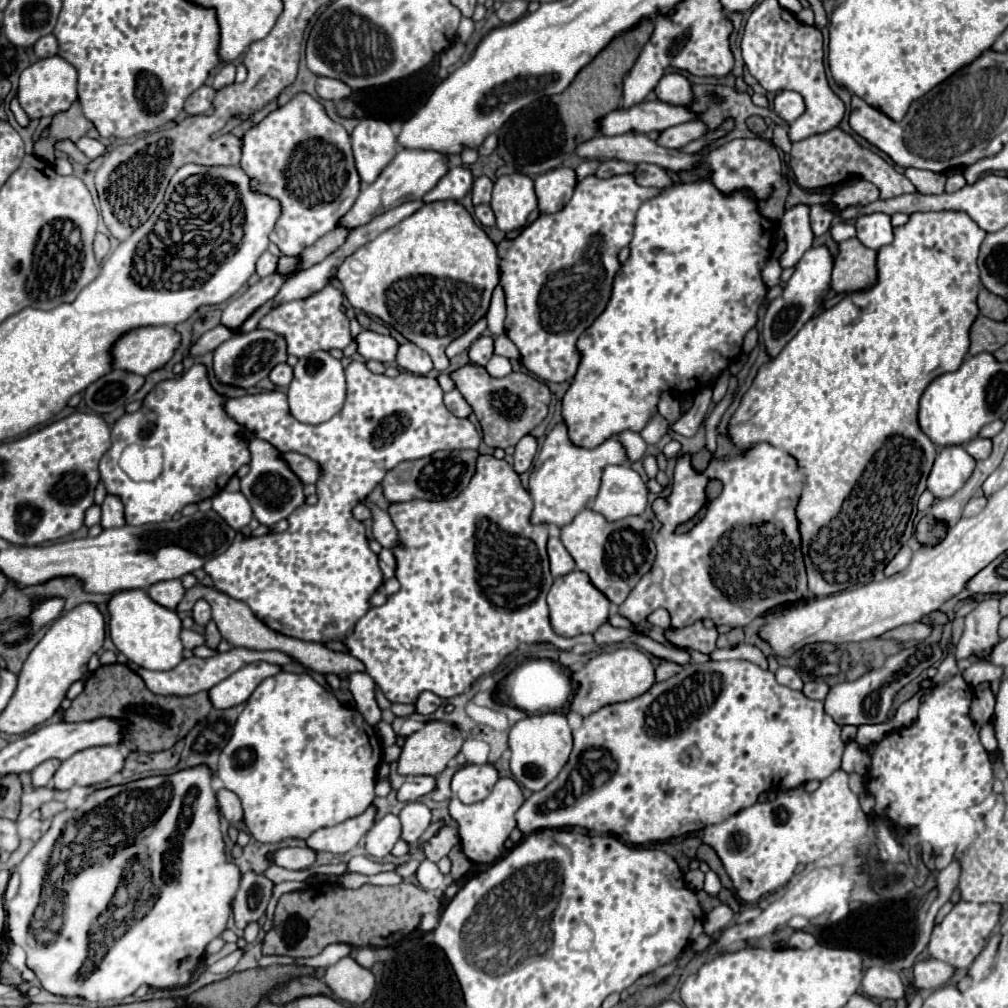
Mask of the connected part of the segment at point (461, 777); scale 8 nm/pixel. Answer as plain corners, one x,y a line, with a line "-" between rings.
485,763
485,765
465,765
461,767
453,781
451,781
451,791
455,797
459,797
461,803
477,803
477,801
483,801
495,781
499,779
497,771
493,765

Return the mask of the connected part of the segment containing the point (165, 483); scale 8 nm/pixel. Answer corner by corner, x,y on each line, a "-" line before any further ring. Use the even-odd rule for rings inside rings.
193,365
187,373
183,373
181,377
175,379
167,379
157,383
157,387
145,397
143,407
135,413
127,413
123,415
111,429
111,449
103,455
101,463
99,463
99,471
101,471
101,481
107,489
109,495
115,495
121,499
121,503
125,505
125,517
129,525
145,525
145,523
159,523
159,521
171,521
175,513
179,513
187,503
199,503
203,499
213,497
215,493
219,493
225,483
239,471
241,465
249,463
249,449
247,449
247,441
241,441
235,433
237,431
245,431
241,425
235,425
235,421
231,421
231,417
227,417
227,413
223,413
223,397
217,395
207,379
207,369
205,365
-
127,445
143,445
143,447
161,447
163,449
163,473
161,477
157,477
155,481
143,481
143,483
135,483
131,481
119,463
121,451

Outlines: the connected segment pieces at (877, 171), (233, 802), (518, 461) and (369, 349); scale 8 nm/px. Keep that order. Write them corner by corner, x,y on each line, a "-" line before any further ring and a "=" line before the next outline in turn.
833,129
833,131
821,133
821,135
807,137
807,141
797,141
797,143
793,143
793,149
789,155
791,155
789,165
795,173
797,183
803,189
819,189
819,187
827,187
827,185
845,183
851,179
865,179
879,187
881,199
891,199
891,197
897,197
903,193
917,191
915,185
903,173
897,173
883,157
861,147
849,133
845,133
841,129
=
221,789
219,795
217,795
217,801
219,801
219,807
221,807
221,813
225,815
225,819
229,823
239,823
243,819
243,809
241,809
241,801
239,797
229,791
229,789
=
531,435
523,437
523,439
517,443
513,455
513,469
515,469
517,475
523,475
523,473
529,471
535,453
537,453
537,441
535,441
=
361,331
357,335
357,345
359,345
357,351
365,359
375,359
381,363
393,363
397,357
397,349
399,349
399,343
395,337
379,335
373,331

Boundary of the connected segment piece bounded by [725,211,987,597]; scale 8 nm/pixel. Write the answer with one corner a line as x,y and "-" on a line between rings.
935,211
935,213
913,213
911,217
909,217
909,223
907,225
903,225
903,227
895,227
895,239
893,239
893,243
889,243
889,245
885,245
883,249
879,249
879,253
877,253
877,265
879,265
879,281
871,287
871,289
865,289
863,293
849,293
849,295
845,295
835,307
831,307
831,309
827,309
827,311
823,311
821,315
817,315
817,317
813,317
811,321
807,321
807,325
803,325
803,329
783,347
783,351
775,357
775,359
769,359
767,363
763,363
761,367
759,367
759,371
757,371
757,375
755,375
755,379
753,379
753,385
743,393
743,397
741,397
741,403
739,403
739,407
735,409
735,413
731,415
731,419
729,419
729,429
727,429
727,435
725,437
729,437
731,439
731,443
739,449
739,451
747,451
747,449
751,449
751,447
755,447
757,443
769,443
769,445
773,445
773,447
777,447
777,449
783,449
783,451
787,451
791,457
795,457
797,459
797,463
799,463
799,467
803,467
805,469
805,481
803,481
803,493
801,493
801,497
797,499
797,507
795,507
795,517
797,517
797,521
799,521
799,533
801,533
801,551
803,551
803,559
805,559
805,567
807,567
807,577
809,577
809,591
815,595
815,597
827,597
827,595
833,595
833,593
839,593
839,591
845,591
845,589
853,589
853,587
857,587
857,585
865,585
865,583
869,583
869,581
873,581
873,575
877,573
877,571
883,571
885,569
885,565
897,555
897,551
903,547
903,543
907,543
911,537
913,537
913,519
915,519
915,515
917,515
917,501
919,501
919,497
921,497
921,493
925,491
925,481
927,481
927,477
929,477
929,473
931,473
931,467
933,467
933,461
935,461
935,455
937,455
937,447
935,447
935,443
921,431
921,427
919,427
919,421
917,421
917,411
919,411
919,399
921,399
921,395
923,395
923,391
927,389
927,385
935,379
935,377
939,377
939,375
943,375
943,373
951,373
951,371
955,371
955,369
959,369
959,365
963,363
963,359
965,359
965,355
967,355
967,351
969,351
969,329
971,329
971,325
973,325
973,321
975,321
975,317
979,315
979,309
977,309
977,293
979,293
979,267
977,267
977,257
979,257
979,247
981,247
981,243
983,243
983,239
985,239
985,231
983,229
979,229
979,225
975,225
975,221
967,215
967,213
963,213
963,211

